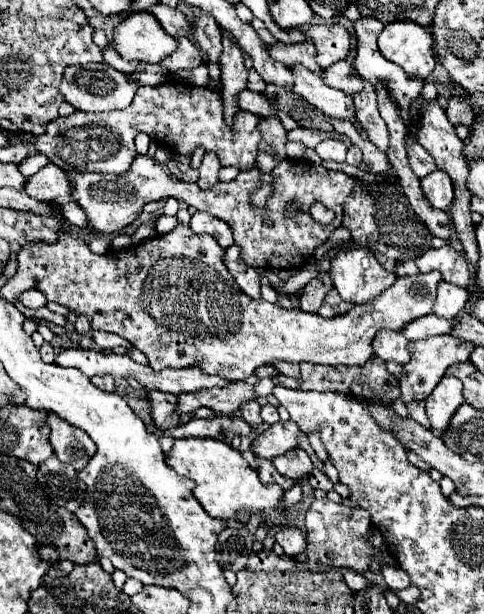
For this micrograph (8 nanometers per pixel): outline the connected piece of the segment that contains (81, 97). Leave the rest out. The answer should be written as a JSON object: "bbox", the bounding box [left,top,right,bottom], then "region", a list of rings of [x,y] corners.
{"bbox":[61,64,139,112],"region":[[[77,64],[69,66],[63,74],[61,82],[61,94],[69,104],[73,104],[77,110],[85,112],[105,112],[105,110],[123,110],[131,104],[139,84],[131,80],[125,72],[119,72],[111,68],[109,64]]]}

